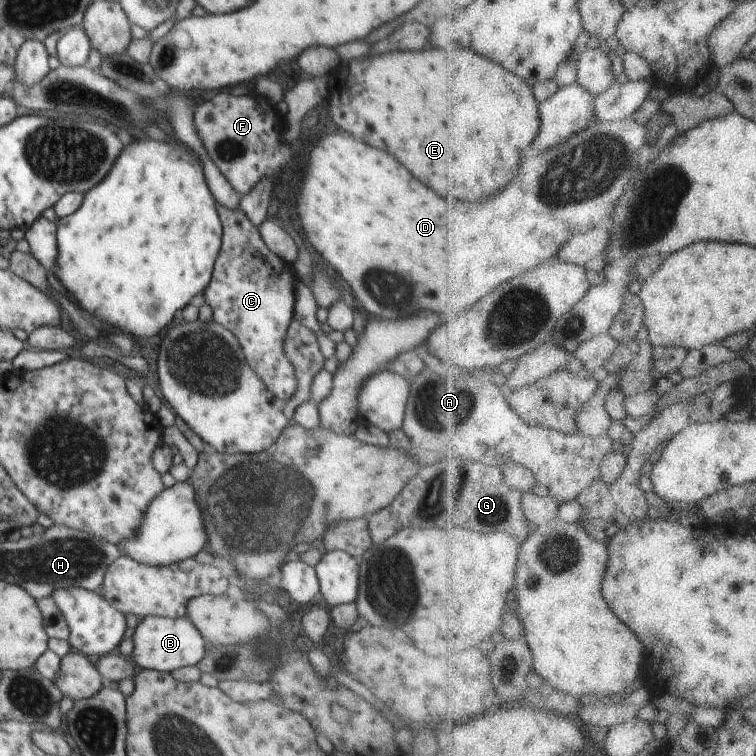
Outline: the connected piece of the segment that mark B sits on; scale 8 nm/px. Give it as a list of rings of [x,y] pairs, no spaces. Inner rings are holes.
[[[146,616],[139,620],[133,636],[134,650],[131,659],[139,670],[170,673],[184,666],[197,665],[204,658],[208,644],[188,618]]]

